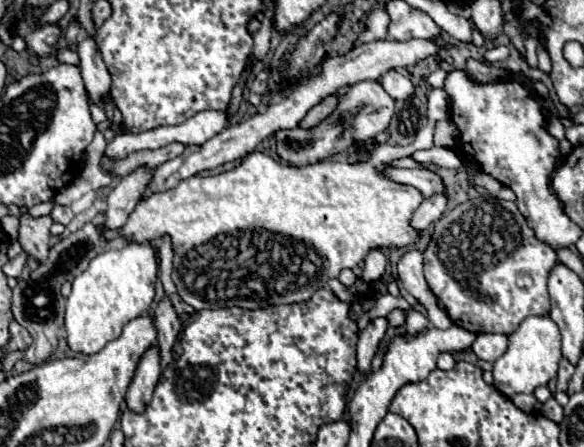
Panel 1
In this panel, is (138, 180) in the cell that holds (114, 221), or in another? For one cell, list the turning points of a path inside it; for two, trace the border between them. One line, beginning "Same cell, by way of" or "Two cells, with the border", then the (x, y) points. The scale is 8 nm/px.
Same cell, by way of (112, 212)

